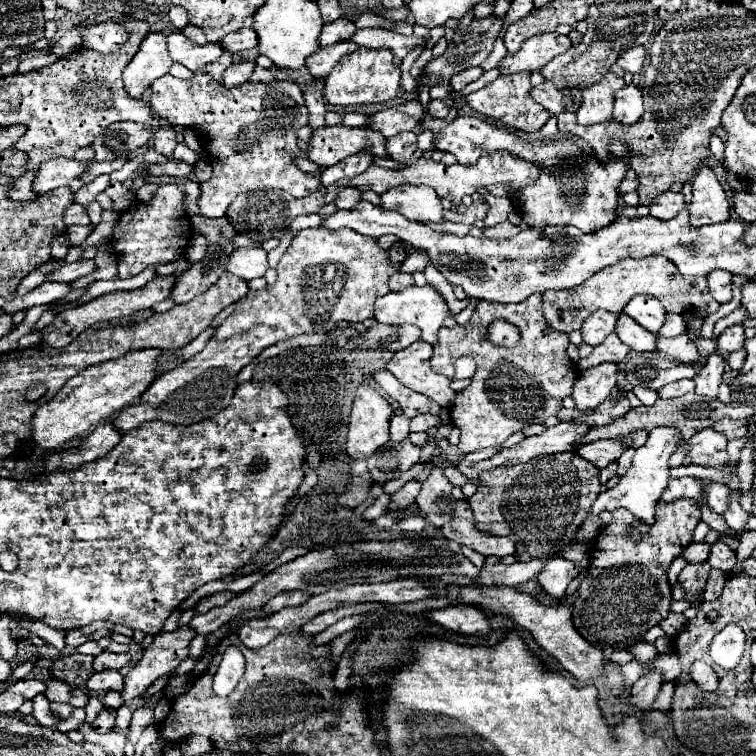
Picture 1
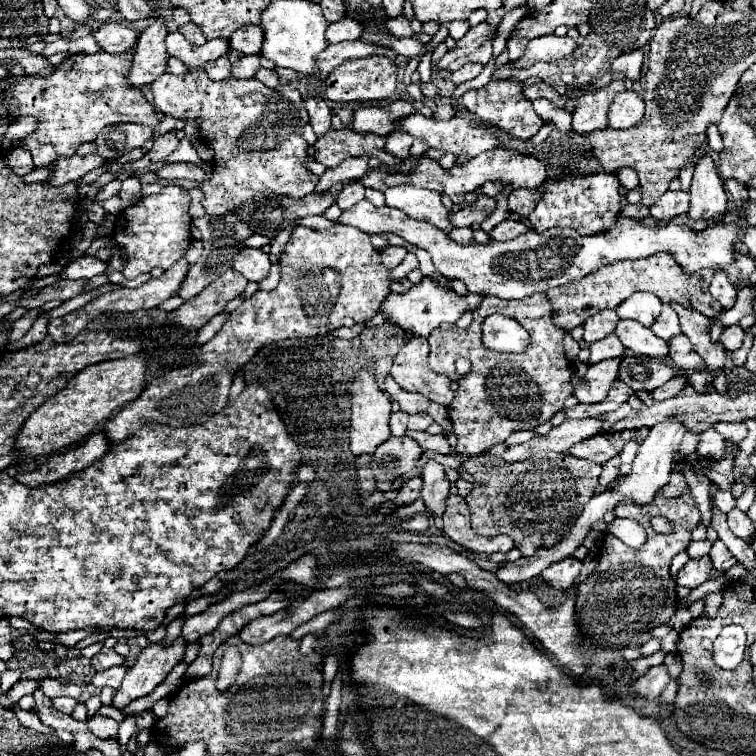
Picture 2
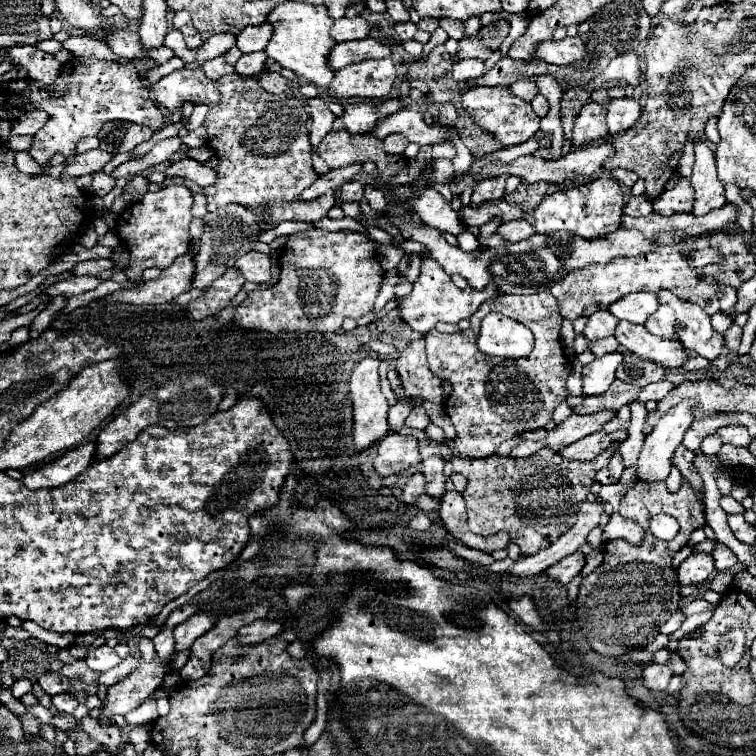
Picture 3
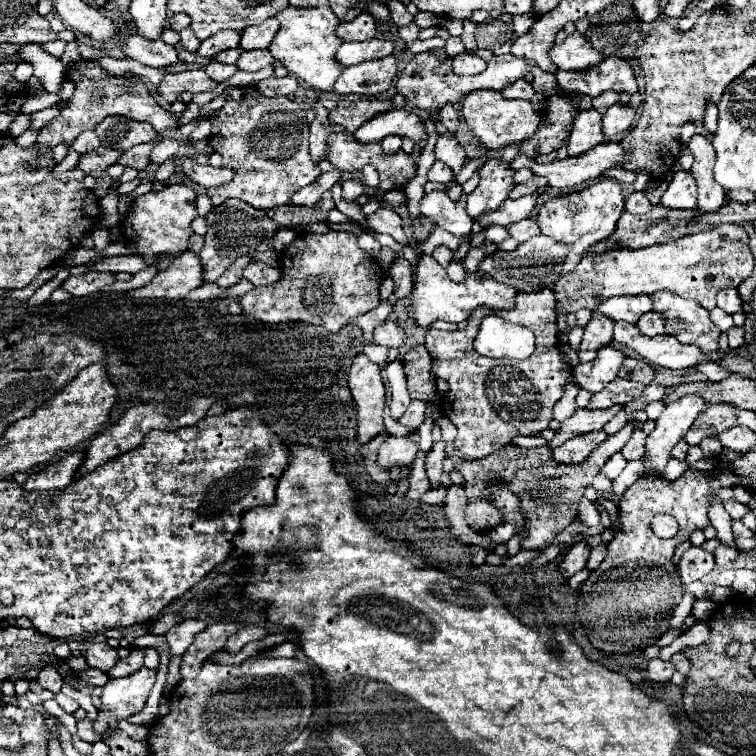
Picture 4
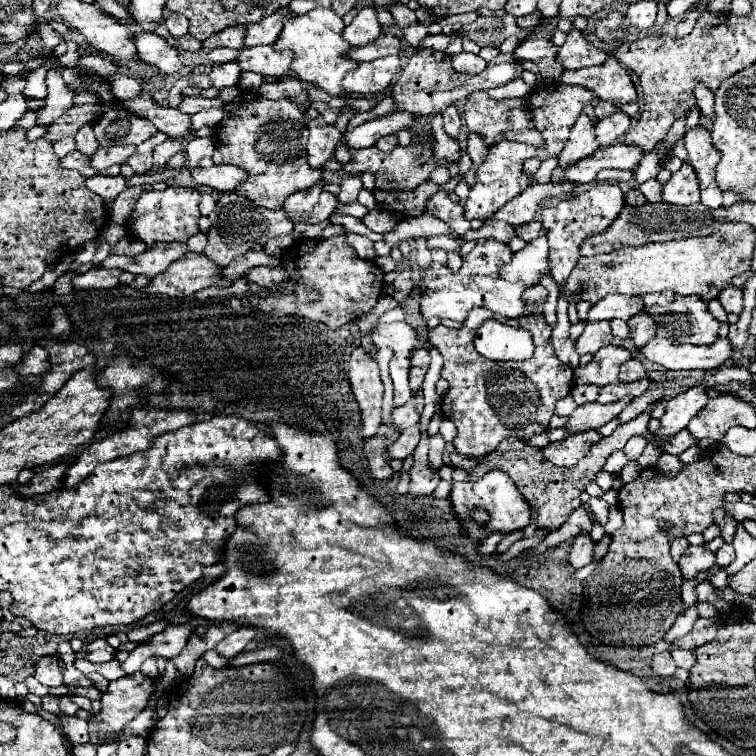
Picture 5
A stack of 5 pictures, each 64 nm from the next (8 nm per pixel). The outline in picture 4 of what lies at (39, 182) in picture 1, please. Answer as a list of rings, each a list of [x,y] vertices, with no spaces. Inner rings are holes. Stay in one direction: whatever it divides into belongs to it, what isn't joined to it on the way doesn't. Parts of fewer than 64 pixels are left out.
[[[98,146],[96,150],[92,150],[80,158],[78,168],[82,168],[86,174],[90,174],[94,170],[106,170],[106,166],[116,164],[122,154],[124,154],[124,150],[108,150],[106,146]]]

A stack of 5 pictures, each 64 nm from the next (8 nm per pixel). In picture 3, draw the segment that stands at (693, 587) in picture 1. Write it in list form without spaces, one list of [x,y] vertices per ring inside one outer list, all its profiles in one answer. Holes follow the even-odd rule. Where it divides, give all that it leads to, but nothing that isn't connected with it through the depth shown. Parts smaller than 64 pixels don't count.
[[[690,554],[678,568],[678,582],[684,584],[700,584],[702,580],[708,580],[710,574],[714,572],[714,562],[710,554]]]

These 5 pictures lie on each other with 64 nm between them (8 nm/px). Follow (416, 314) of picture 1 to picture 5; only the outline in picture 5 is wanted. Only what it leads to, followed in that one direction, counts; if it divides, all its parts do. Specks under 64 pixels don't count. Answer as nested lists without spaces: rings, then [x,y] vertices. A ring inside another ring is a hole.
[[[480,238],[476,240],[476,246],[472,252],[464,254],[462,268],[458,272],[452,272],[446,266],[432,264],[426,270],[426,296],[420,300],[420,312],[428,320],[432,316],[438,318],[450,318],[464,322],[468,312],[476,306],[484,306],[492,310],[494,314],[502,314],[506,318],[520,318],[524,314],[532,314],[532,306],[524,302],[522,294],[526,290],[524,282],[506,282],[500,278],[500,268],[506,266],[512,260],[512,250],[508,242],[498,242],[494,238]]]

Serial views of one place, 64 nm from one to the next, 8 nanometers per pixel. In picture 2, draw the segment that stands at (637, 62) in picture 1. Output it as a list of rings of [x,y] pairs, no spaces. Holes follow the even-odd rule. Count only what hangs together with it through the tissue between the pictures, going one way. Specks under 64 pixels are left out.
[[[632,50],[632,52],[628,52],[628,54],[622,54],[622,56],[618,56],[614,62],[612,62],[612,66],[610,66],[614,72],[620,72],[620,74],[624,74],[624,78],[628,78],[628,80],[632,80],[632,82],[636,82],[636,80],[640,80],[640,70],[642,70],[642,50]]]

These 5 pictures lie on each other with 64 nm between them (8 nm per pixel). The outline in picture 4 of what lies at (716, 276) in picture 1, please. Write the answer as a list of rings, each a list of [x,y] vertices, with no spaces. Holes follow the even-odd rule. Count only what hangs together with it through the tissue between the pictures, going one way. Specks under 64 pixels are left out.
[[[736,288],[720,290],[720,294],[716,296],[716,300],[718,300],[718,308],[722,308],[728,314],[742,312],[742,298],[740,298],[740,292]]]

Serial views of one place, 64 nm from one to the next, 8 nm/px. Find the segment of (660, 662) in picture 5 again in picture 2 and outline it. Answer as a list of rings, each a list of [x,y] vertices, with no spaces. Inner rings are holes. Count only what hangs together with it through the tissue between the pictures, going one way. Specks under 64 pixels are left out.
[[[654,666],[636,680],[636,692],[644,694],[648,698],[658,698],[670,680],[672,678],[670,678],[666,666]]]

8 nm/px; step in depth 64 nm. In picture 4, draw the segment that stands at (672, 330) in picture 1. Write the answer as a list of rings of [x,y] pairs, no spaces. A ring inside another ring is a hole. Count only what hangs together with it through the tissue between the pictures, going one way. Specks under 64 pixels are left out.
[[[648,312],[648,314],[642,314],[640,320],[636,322],[638,330],[644,334],[644,336],[656,336],[656,334],[664,334],[664,318],[656,312]]]

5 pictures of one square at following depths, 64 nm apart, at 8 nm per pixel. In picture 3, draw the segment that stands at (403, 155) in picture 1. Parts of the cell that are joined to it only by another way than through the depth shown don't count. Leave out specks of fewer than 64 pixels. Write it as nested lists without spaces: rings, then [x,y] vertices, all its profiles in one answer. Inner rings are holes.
[[[390,134],[386,140],[384,140],[384,150],[388,154],[402,154],[404,148],[406,148],[408,140],[402,136],[402,134]]]

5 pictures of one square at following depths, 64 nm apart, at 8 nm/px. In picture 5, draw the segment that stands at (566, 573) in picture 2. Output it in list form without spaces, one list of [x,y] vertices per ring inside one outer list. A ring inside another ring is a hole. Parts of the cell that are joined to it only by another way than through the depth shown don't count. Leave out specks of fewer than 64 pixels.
[[[580,532],[572,540],[572,550],[568,552],[568,562],[574,566],[574,570],[578,570],[578,568],[586,566],[588,562],[592,562],[594,546],[596,546],[596,542],[592,540],[590,532]]]

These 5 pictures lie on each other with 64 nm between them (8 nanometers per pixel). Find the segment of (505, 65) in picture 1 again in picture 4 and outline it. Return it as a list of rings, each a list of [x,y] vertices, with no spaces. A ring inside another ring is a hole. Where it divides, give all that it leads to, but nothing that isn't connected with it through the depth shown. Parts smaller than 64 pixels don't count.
[[[580,32],[570,34],[562,44],[550,50],[550,60],[560,70],[584,70],[602,61],[602,56],[590,46]]]

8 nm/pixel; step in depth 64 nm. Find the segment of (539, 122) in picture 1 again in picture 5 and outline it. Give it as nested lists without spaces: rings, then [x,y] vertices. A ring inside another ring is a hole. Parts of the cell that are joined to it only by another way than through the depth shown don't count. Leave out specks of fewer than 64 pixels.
[[[486,92],[470,94],[464,104],[464,118],[470,132],[478,132],[486,138],[488,146],[502,138],[516,138],[520,130],[532,128],[524,98],[518,100],[494,100]]]

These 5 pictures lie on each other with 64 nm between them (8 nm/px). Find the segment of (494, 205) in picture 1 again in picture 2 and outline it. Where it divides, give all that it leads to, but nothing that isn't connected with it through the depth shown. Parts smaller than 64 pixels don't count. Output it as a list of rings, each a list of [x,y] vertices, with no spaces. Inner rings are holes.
[[[506,187],[498,196],[494,199],[496,200],[496,208],[488,218],[482,222],[481,228],[489,233],[494,227],[496,227],[500,222],[508,219],[509,217],[509,207],[508,207],[508,194],[512,192],[511,187]]]

